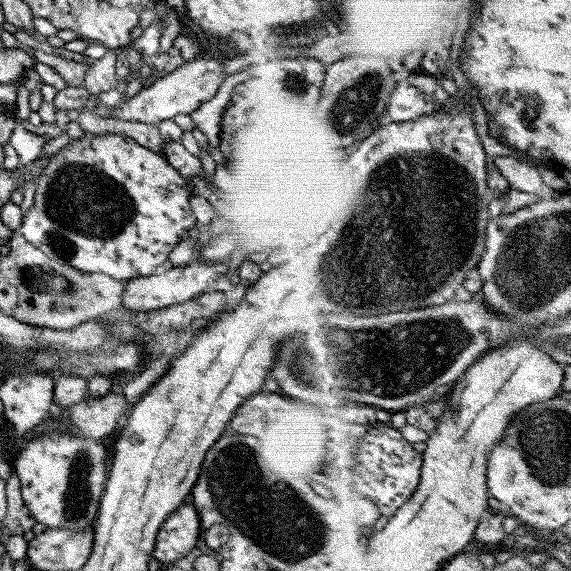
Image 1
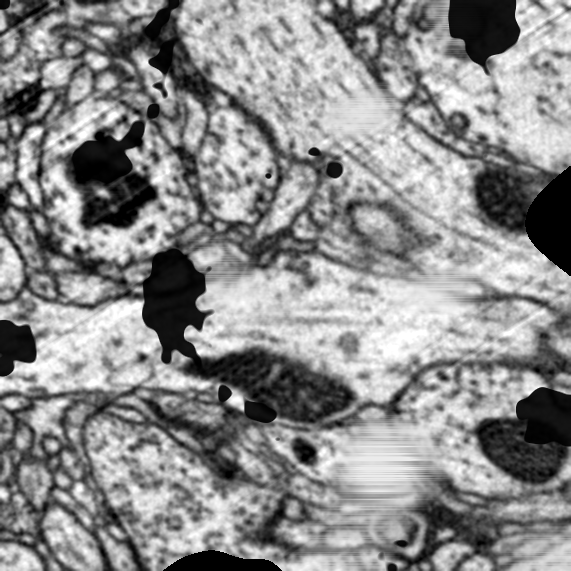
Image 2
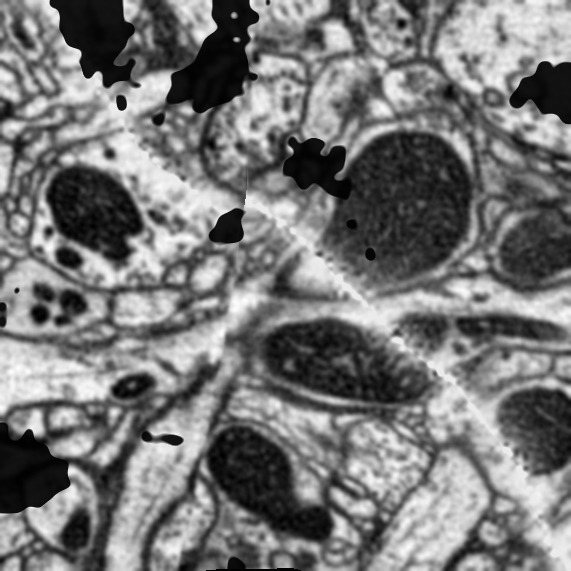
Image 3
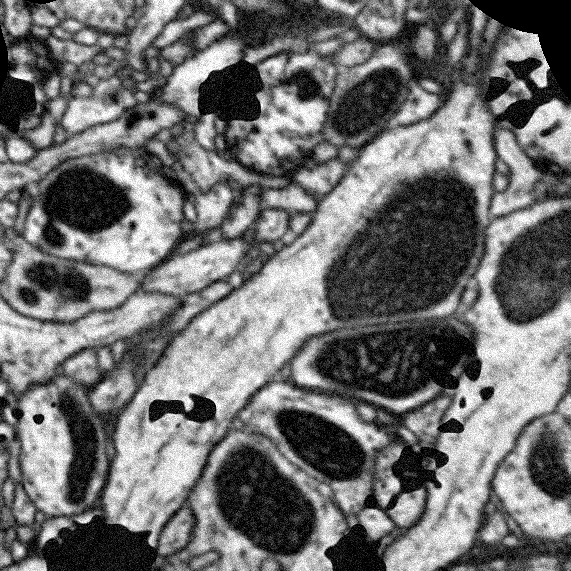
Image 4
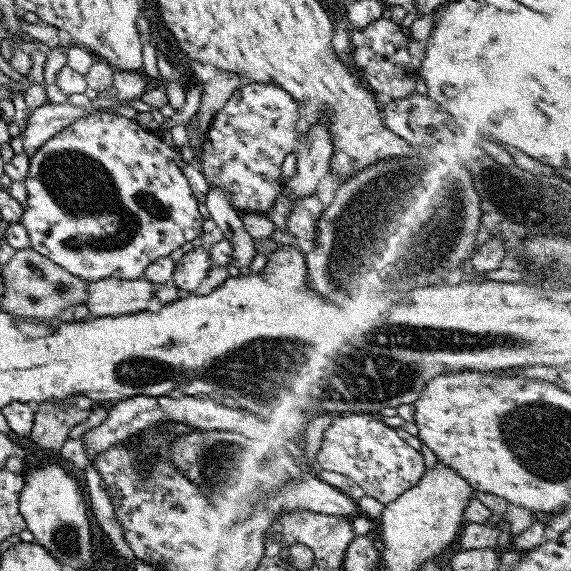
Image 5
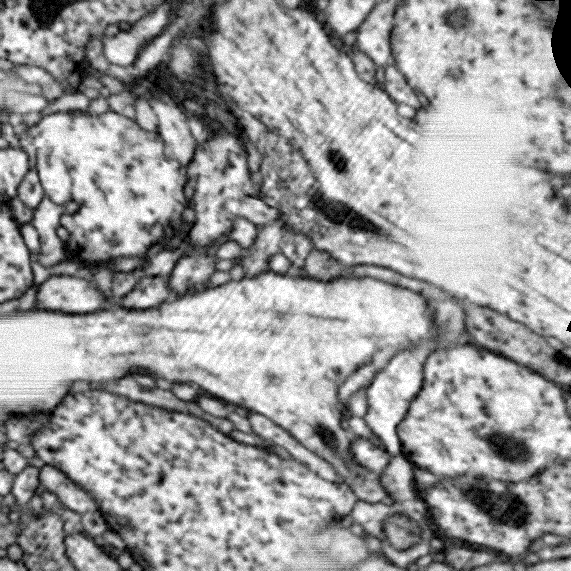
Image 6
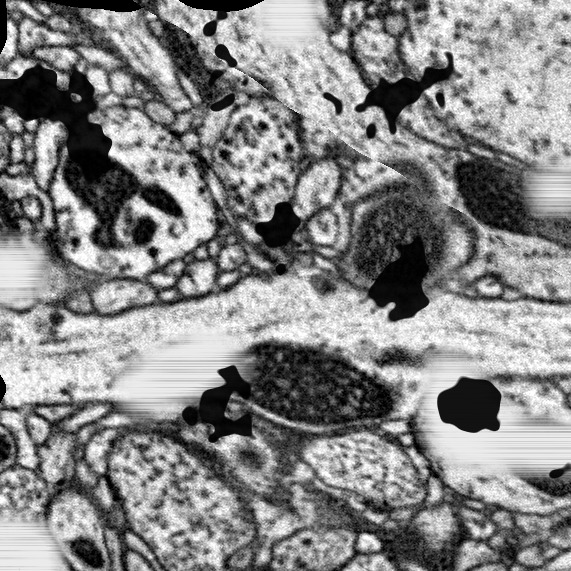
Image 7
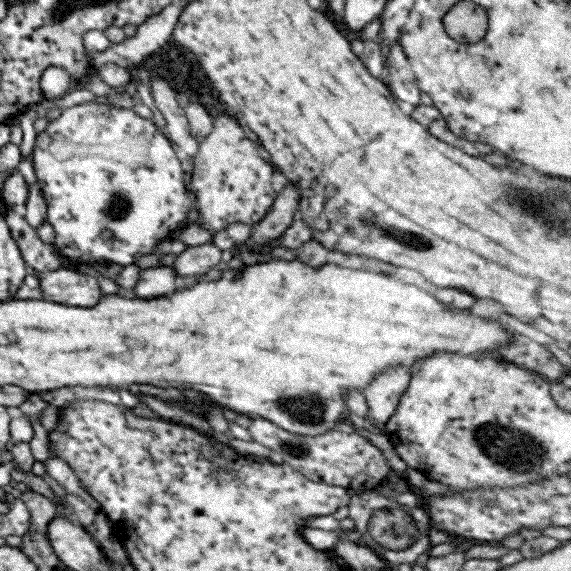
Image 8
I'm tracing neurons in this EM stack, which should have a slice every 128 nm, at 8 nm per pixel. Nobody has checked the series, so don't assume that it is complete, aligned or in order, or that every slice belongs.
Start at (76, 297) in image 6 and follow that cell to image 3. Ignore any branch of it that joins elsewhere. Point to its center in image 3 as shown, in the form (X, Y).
(147, 307)

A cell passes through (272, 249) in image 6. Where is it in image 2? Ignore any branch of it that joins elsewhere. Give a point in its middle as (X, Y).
(292, 195)

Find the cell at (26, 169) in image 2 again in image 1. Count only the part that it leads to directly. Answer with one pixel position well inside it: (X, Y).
(183, 90)

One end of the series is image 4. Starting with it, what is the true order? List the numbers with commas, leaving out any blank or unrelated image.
4, 1, 3, 5, 7, 2, 8, 6

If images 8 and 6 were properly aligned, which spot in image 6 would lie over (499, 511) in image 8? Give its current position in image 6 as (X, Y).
(509, 514)

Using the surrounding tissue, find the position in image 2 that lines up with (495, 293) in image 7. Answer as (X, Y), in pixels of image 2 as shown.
(481, 286)

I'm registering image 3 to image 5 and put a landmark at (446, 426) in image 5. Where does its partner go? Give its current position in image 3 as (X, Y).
(452, 426)

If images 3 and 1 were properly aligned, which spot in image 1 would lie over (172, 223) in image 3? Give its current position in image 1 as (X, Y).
(168, 210)

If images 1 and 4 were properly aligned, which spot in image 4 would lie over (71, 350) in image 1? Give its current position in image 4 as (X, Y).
(70, 344)

